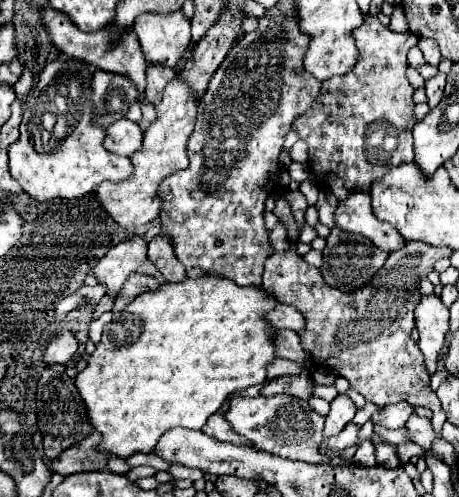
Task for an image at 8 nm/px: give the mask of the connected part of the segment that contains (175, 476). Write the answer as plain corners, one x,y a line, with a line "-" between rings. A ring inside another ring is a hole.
173,464
173,466
167,470
167,474
171,476
171,480
199,480
203,478
203,472
201,472
201,470
197,470
197,468
185,468
185,466
181,466
181,464

